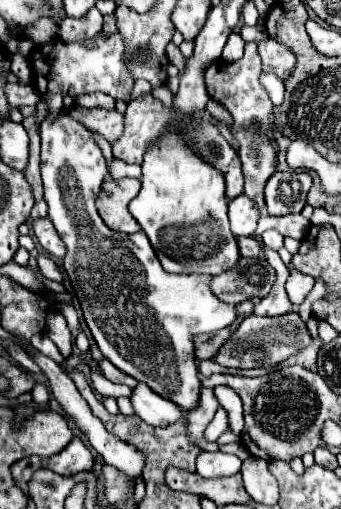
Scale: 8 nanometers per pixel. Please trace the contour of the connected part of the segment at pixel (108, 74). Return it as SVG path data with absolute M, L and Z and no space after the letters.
M111 35L111 37L93 37L87 41L73 41L73 43L65 43L53 37L37 51L31 53L29 59L35 71L33 83L49 105L49 115L41 123L41 177L43 177L45 201L49 205L49 219L53 221L59 237L67 247L63 269L71 279L75 295L81 303L85 321L105 359L109 359L123 373L135 377L137 381L147 383L157 395L173 401L183 413L189 413L193 411L193 407L197 407L199 393L201 393L193 335L215 333L219 329L229 327L237 319L237 311L235 311L235 305L227 305L215 297L215 293L211 291L211 279L213 279L211 275L167 273L161 267L143 231L133 235L117 233L103 223L103 219L95 209L95 199L101 191L101 183L107 173L107 163L101 149L91 139L91 133L85 129L85 125L81 125L81 121L73 119L69 113L75 105L75 99L83 93L103 91L115 99L123 99L123 101L127 99L133 87L133 77L129 75L129 71L125 71L123 51L125 51L125 43L121 35Z

